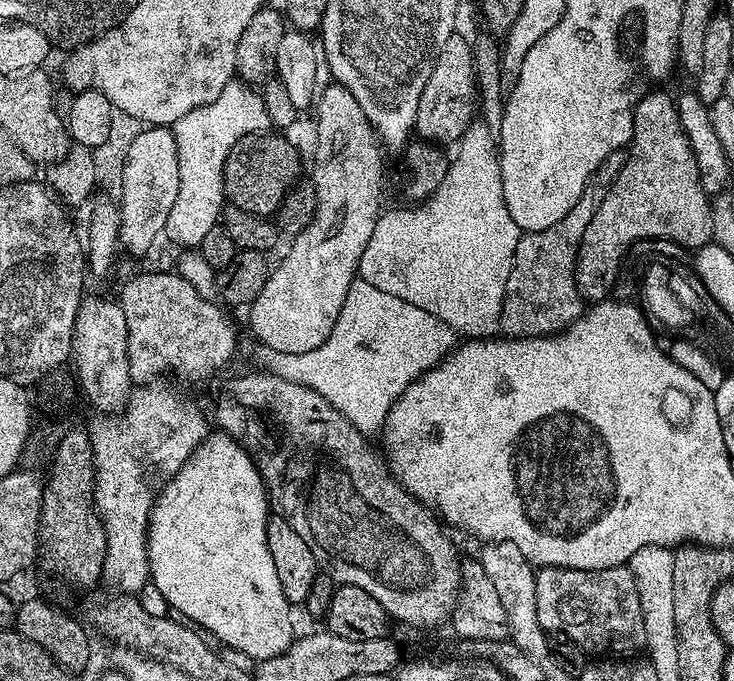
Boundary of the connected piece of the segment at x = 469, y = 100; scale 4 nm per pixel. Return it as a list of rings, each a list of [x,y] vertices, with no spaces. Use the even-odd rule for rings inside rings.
[[[453,34],[453,36],[450,37],[442,46],[440,53],[436,55],[436,63],[432,66],[432,73],[426,82],[426,86],[422,90],[422,98],[418,102],[418,114],[416,115],[416,126],[414,129],[417,137],[423,138],[425,141],[445,142],[444,140],[452,140],[452,142],[456,142],[459,141],[461,136],[465,135],[465,133],[469,131],[468,123],[471,122],[472,112],[474,116],[474,109],[478,104],[478,93],[476,91],[476,71],[474,70],[474,62],[472,61],[472,49],[473,45],[471,43],[467,44],[467,42],[460,37],[460,34]]]

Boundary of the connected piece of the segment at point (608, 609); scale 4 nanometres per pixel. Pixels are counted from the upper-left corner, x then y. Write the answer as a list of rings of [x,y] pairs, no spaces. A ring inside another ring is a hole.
[[[626,566],[606,570],[574,570],[573,568],[542,568],[536,573],[538,622],[548,634],[561,632],[569,636],[584,652],[597,652],[597,657],[620,658],[623,652],[644,648],[646,625],[642,623],[642,602],[638,602],[638,582]]]

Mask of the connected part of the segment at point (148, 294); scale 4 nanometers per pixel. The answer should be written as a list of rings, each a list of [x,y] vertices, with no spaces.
[[[175,271],[144,272],[134,277],[121,290],[118,303],[126,314],[128,357],[133,381],[152,382],[155,376],[164,376],[167,372],[177,372],[184,380],[208,380],[219,368],[226,367],[236,352],[236,328],[223,312],[225,309],[215,299],[194,290],[194,286],[190,286],[190,282]]]

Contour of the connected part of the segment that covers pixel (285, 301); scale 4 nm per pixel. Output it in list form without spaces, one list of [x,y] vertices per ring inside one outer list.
[[[332,82],[329,88],[319,93],[318,103],[315,105],[316,112],[316,165],[312,168],[312,176],[310,182],[316,188],[316,209],[314,210],[314,218],[310,222],[310,226],[306,226],[304,232],[299,232],[291,241],[292,249],[284,256],[284,261],[280,265],[273,267],[268,273],[268,281],[266,286],[262,286],[262,290],[258,294],[258,298],[254,298],[248,312],[248,324],[252,327],[254,335],[260,339],[259,343],[266,348],[273,348],[282,354],[306,354],[306,350],[318,350],[318,346],[322,346],[331,336],[331,330],[334,324],[338,322],[338,316],[342,311],[343,303],[346,301],[347,291],[350,286],[358,278],[359,262],[362,258],[363,250],[370,240],[371,234],[374,233],[376,220],[382,213],[380,206],[380,195],[384,192],[384,160],[380,157],[382,153],[382,145],[376,135],[376,131],[372,128],[372,123],[366,118],[366,114],[362,114],[362,106],[358,106],[354,94],[350,94],[350,90],[346,90],[346,86]]]

